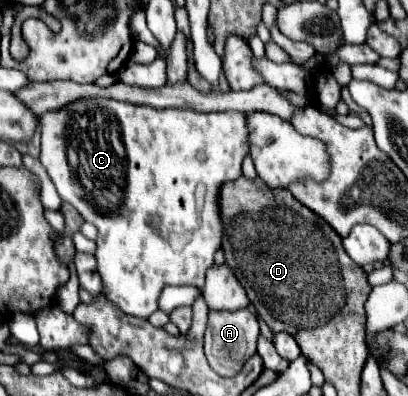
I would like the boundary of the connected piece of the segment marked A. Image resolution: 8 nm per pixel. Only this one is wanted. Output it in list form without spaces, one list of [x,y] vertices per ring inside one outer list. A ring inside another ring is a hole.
[[[250,308],[236,310],[236,312],[228,312],[228,310],[210,310],[210,312],[216,312],[216,314],[212,318],[208,316],[208,328],[206,328],[206,340],[204,340],[206,358],[208,358],[208,364],[220,376],[232,378],[242,370],[246,358],[254,356],[256,352],[256,340],[260,336],[258,318]]]

